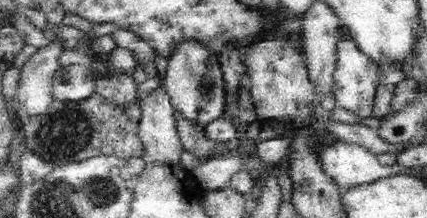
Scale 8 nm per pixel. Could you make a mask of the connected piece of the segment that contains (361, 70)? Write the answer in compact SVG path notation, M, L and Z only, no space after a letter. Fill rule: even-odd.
M344 31L336 54L338 54L338 61L336 61L336 71L334 71L331 87L336 106L344 108L360 118L372 117L375 91L379 85L382 67L374 64L369 57L358 50L356 45L348 40Z

